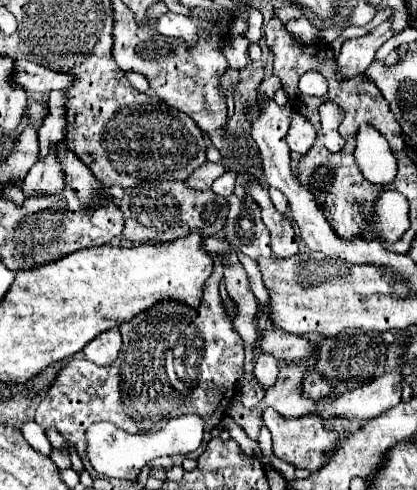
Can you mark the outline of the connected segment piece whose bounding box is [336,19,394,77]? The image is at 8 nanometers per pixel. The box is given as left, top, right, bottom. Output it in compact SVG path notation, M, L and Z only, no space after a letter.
M386 19L382 25L378 25L372 33L358 37L358 39L346 39L342 43L342 49L338 53L338 67L342 69L340 73L344 73L344 77L348 75L360 75L368 69L368 65L372 63L378 47L388 41L392 37L392 19Z

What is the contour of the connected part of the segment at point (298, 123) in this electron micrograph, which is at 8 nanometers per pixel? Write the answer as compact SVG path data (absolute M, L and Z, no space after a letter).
M292 111L292 121L290 121L288 135L286 135L286 143L290 151L304 155L312 147L314 139L316 139L316 129L312 127L312 123L304 115Z

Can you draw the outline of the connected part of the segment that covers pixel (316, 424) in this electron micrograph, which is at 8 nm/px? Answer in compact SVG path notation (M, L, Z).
M264 409L262 419L264 419L264 425L272 433L274 455L282 457L284 461L288 461L300 469L304 469L304 467L312 469L312 471L320 469L320 465L324 465L324 461L328 461L328 453L332 453L332 449L340 441L338 433L326 429L324 419L312 417L312 413L302 415L302 417L294 417L294 419L286 419L286 417L280 417L280 413L276 413L274 409Z

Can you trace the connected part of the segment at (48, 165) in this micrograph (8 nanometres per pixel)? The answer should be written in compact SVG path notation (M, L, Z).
M52 151L38 161L22 181L22 191L26 195L34 193L60 193L64 189L64 171L60 169L60 161L52 157Z

